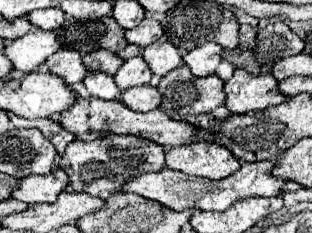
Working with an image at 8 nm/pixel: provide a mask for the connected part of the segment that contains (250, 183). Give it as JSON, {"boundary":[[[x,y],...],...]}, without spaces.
{"boundary":[[[269,160],[265,162],[243,162],[241,168],[223,178],[223,180],[205,180],[205,178],[195,178],[181,174],[171,168],[163,168],[163,172],[149,172],[143,176],[137,176],[121,186],[121,192],[133,192],[143,198],[161,202],[163,206],[171,210],[185,210],[185,208],[199,208],[199,210],[227,210],[233,202],[247,198],[247,196],[277,196],[281,194],[281,186],[285,180],[279,180],[271,176],[273,164]]]}

